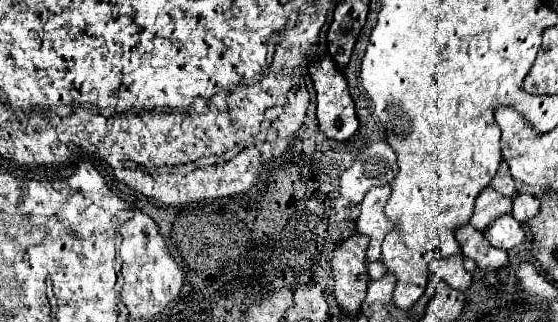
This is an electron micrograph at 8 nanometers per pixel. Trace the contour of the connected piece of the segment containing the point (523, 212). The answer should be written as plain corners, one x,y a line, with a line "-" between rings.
517,194
517,196
513,198
513,216
515,216
515,220
519,220
519,222
525,222
525,220
529,220
531,216
537,216
539,208
541,208
541,202
539,202
539,198
535,198
535,196

